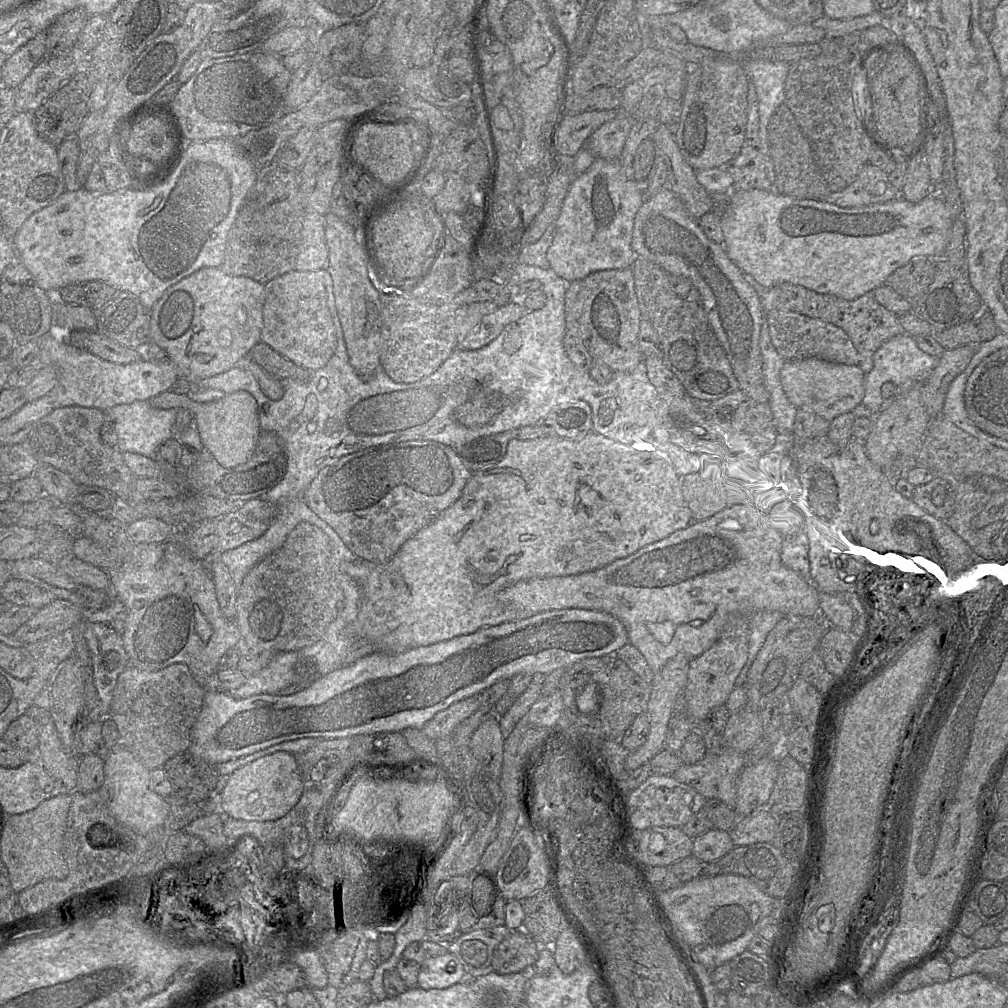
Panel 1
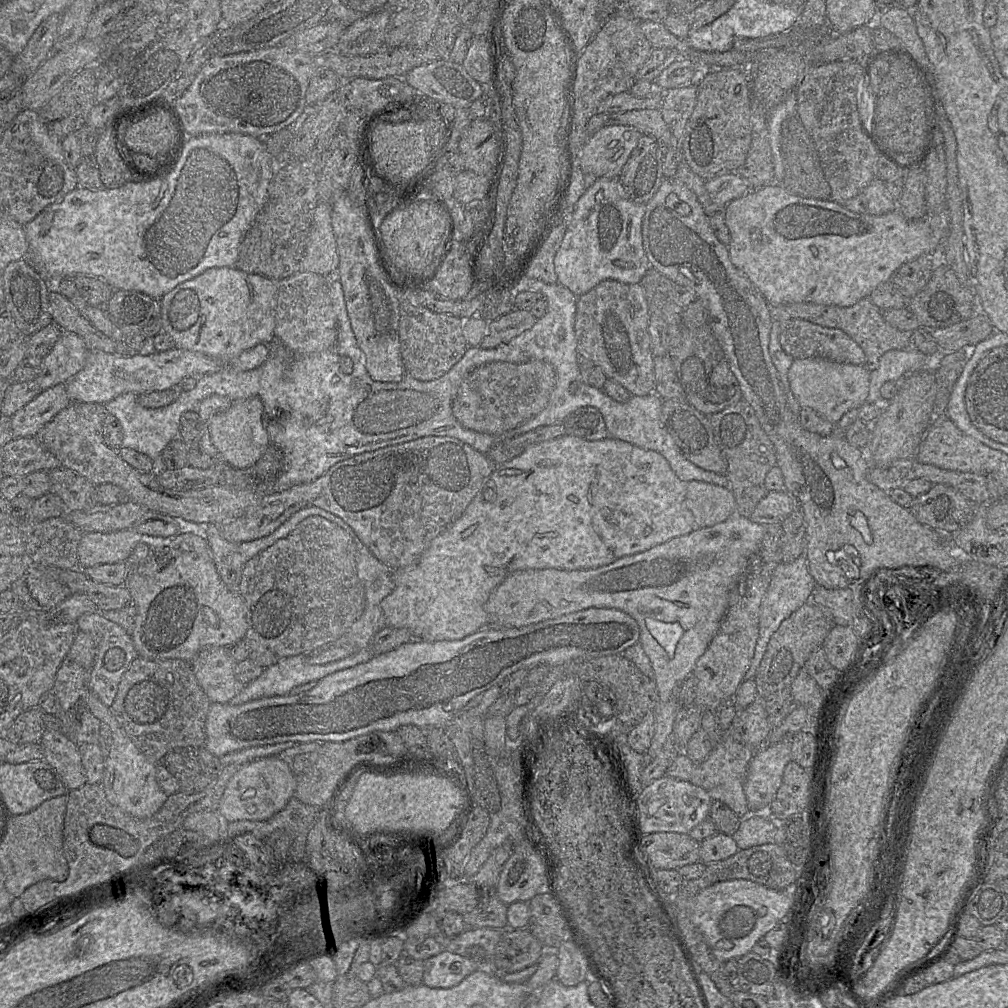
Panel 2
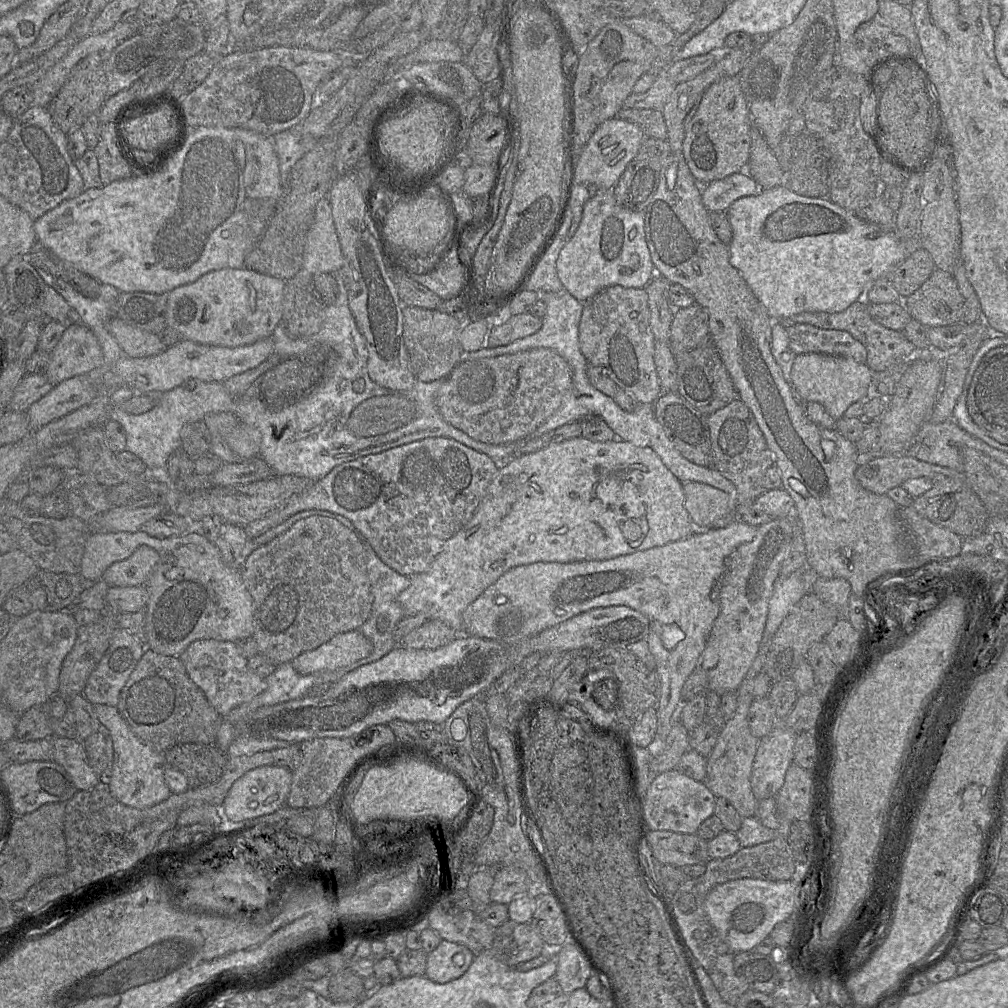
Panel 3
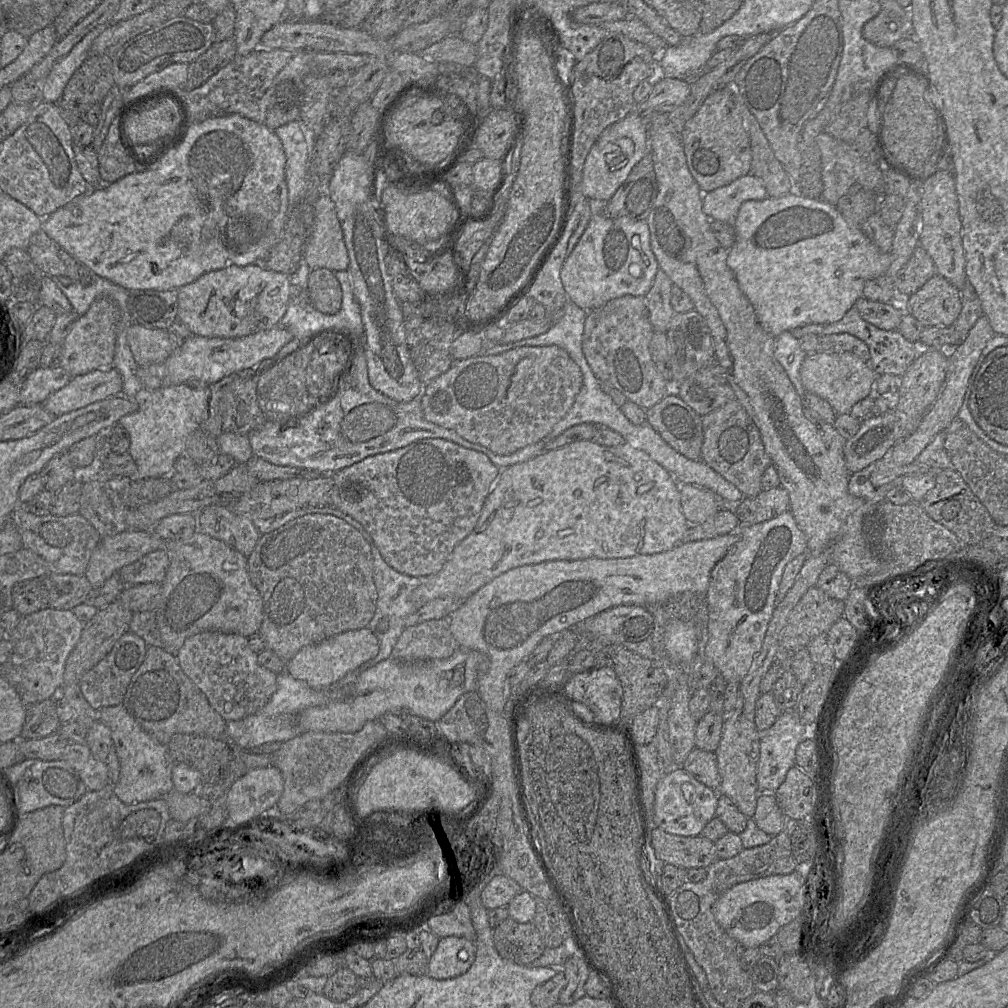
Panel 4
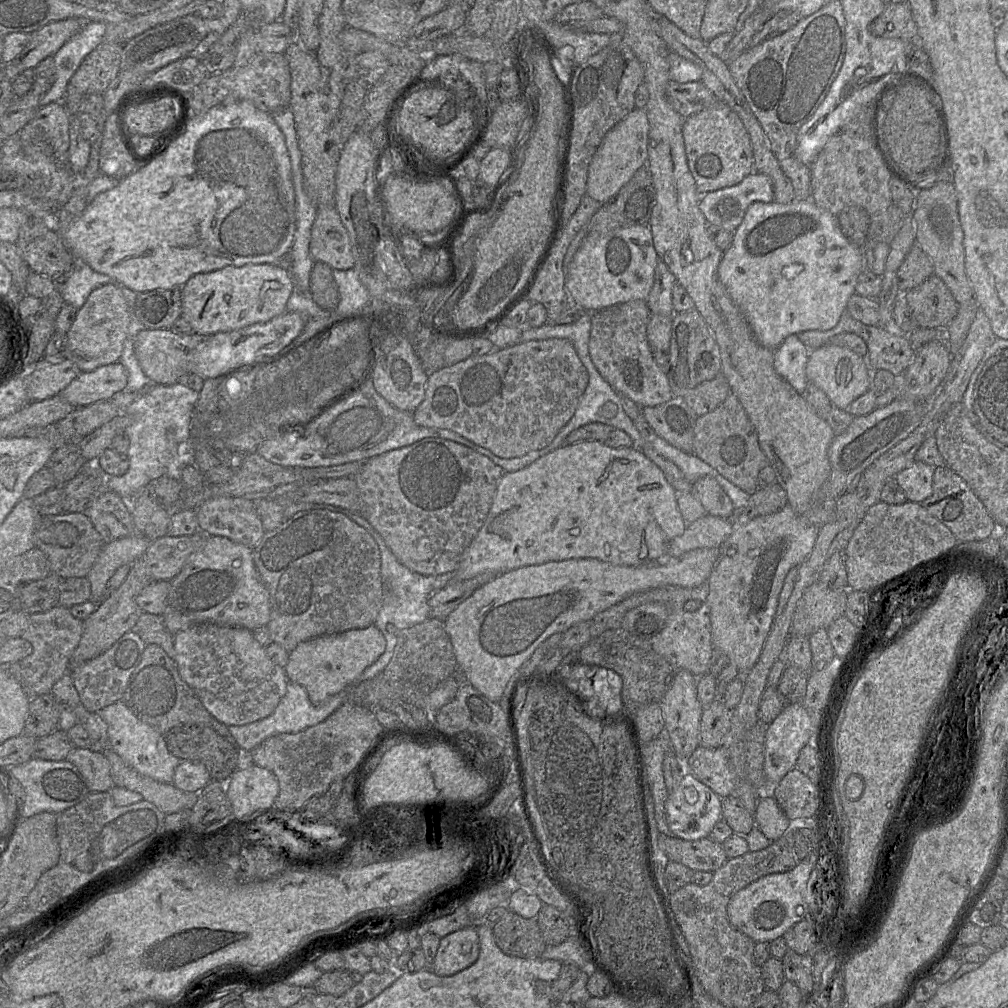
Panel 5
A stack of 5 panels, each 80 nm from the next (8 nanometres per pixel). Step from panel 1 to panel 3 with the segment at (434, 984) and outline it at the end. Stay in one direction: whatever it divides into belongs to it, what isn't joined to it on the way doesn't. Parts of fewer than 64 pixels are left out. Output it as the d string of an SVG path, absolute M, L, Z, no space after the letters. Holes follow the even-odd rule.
M441 940L427 955L425 976L436 983L446 983L462 976L471 965L474 954L465 946Z

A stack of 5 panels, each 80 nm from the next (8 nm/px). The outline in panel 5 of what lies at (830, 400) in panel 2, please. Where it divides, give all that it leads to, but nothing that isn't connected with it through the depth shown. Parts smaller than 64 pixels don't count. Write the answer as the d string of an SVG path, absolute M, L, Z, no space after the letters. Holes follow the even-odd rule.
M825 344L810 351L806 364L806 377L829 397L837 408L847 410L859 396L871 389L871 369L866 361L853 350L832 344Z

